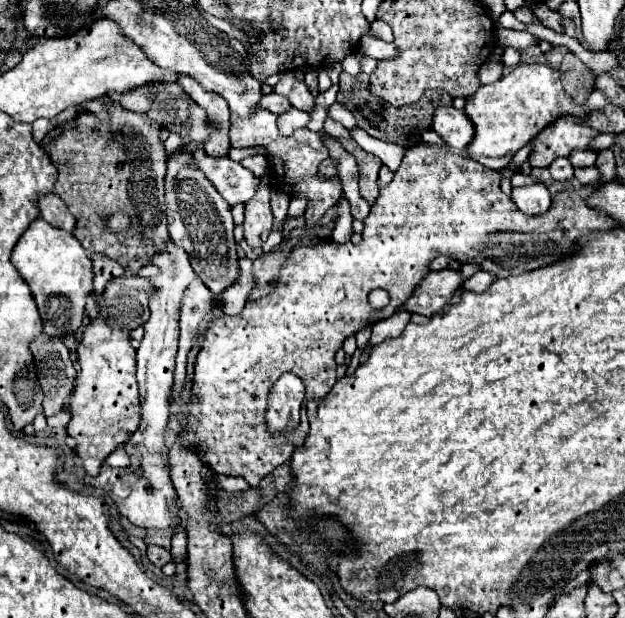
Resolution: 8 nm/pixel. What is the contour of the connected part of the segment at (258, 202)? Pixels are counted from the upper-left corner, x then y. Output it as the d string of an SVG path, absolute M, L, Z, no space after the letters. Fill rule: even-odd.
M261 184L255 192L255 198L245 204L245 240L249 246L261 246L271 234L273 212L271 212L271 188Z

